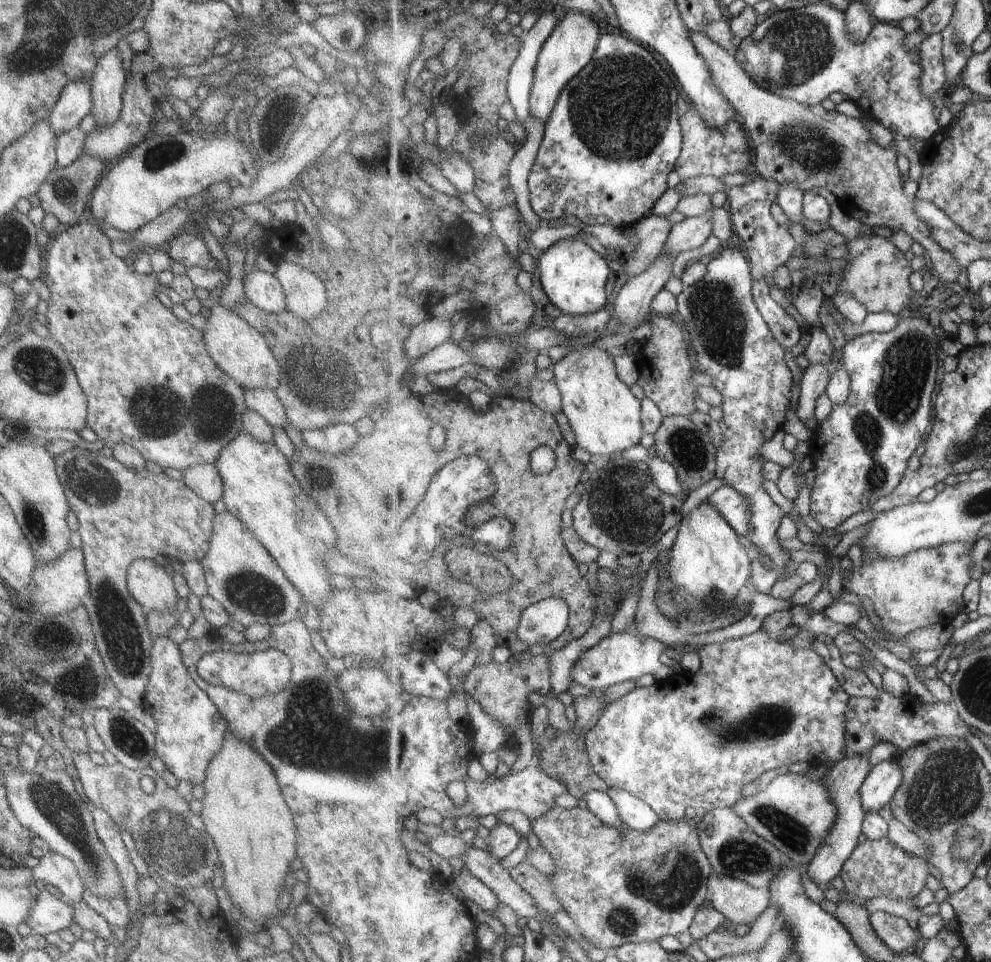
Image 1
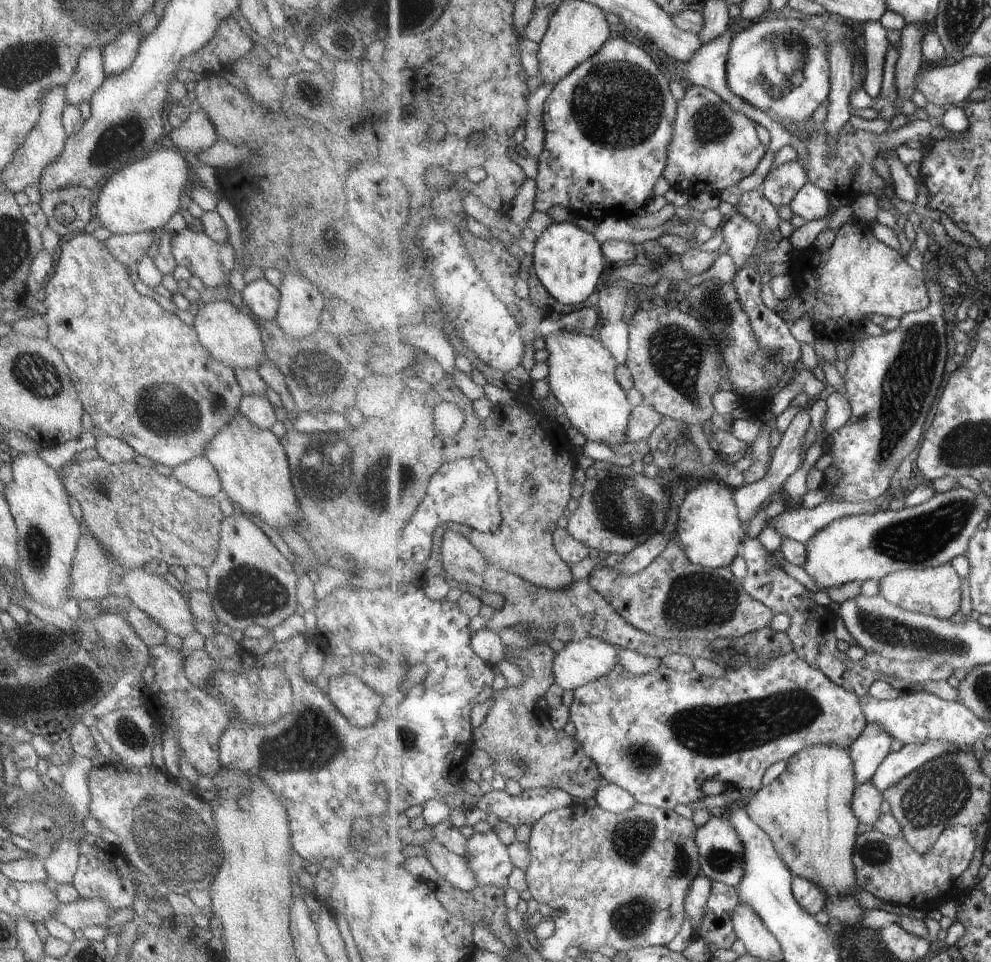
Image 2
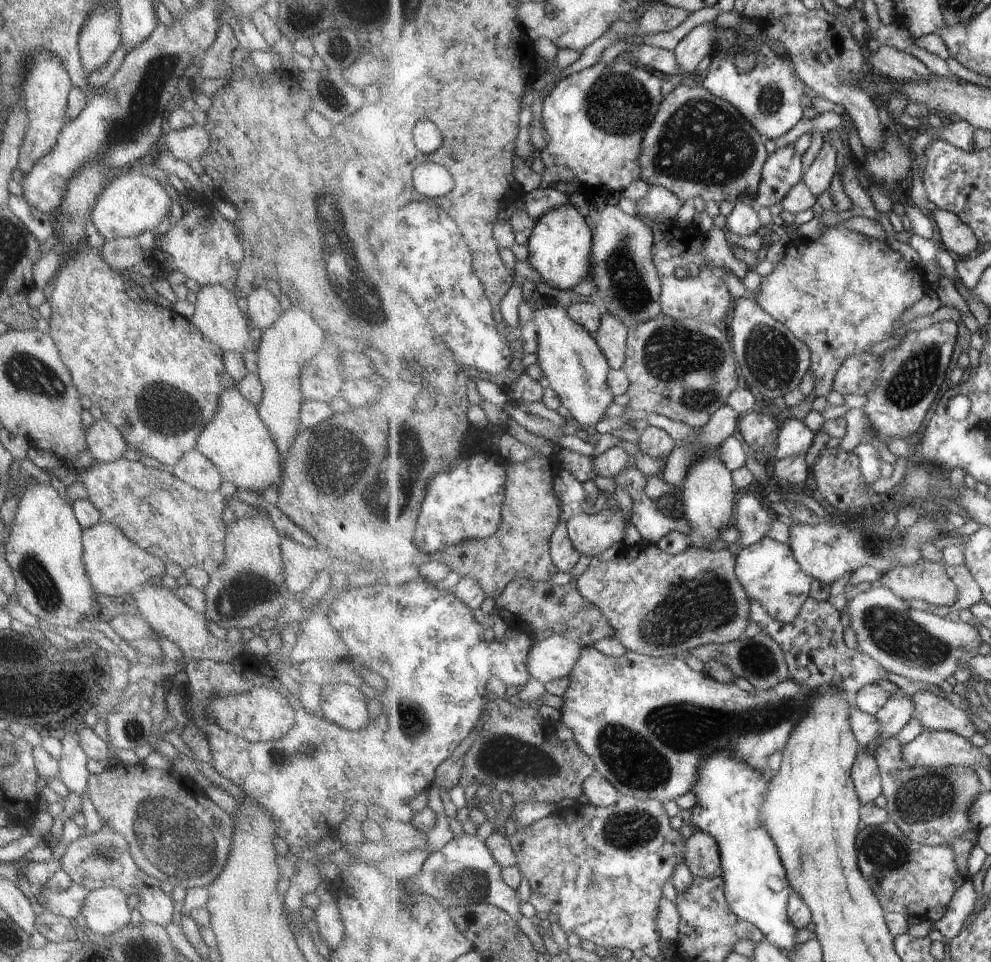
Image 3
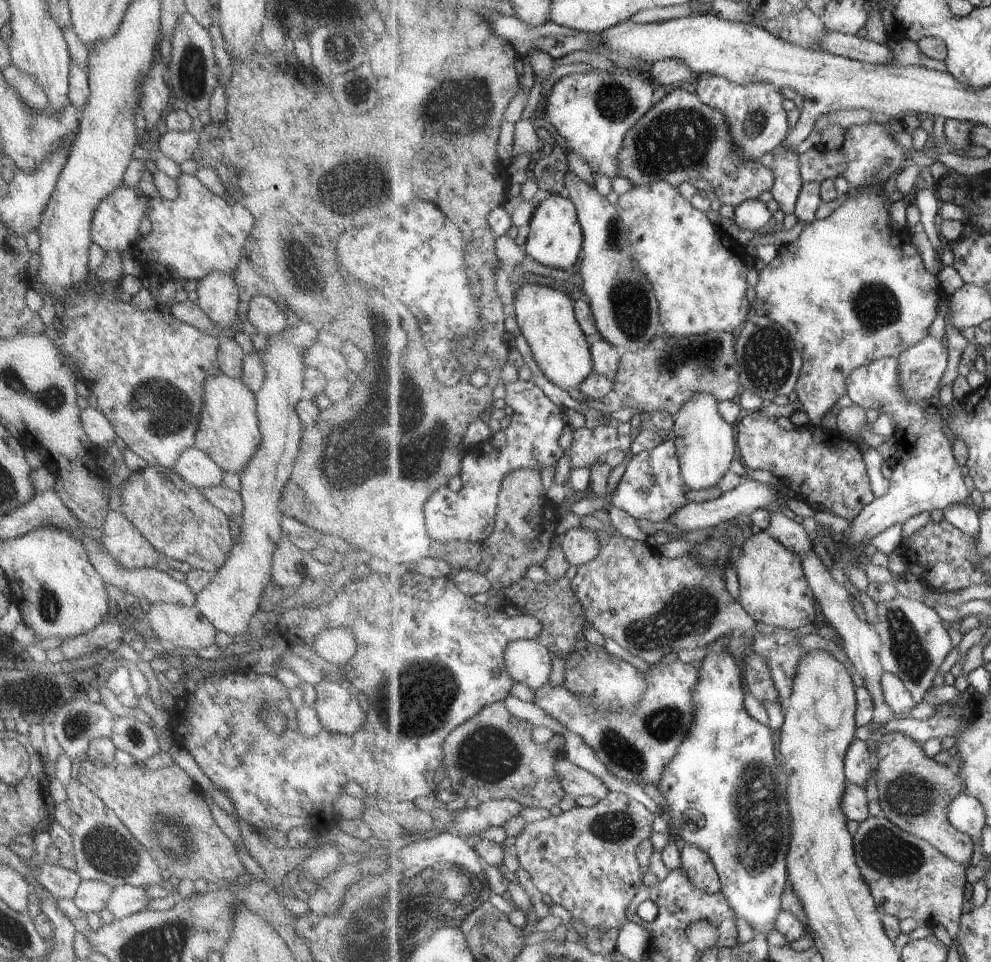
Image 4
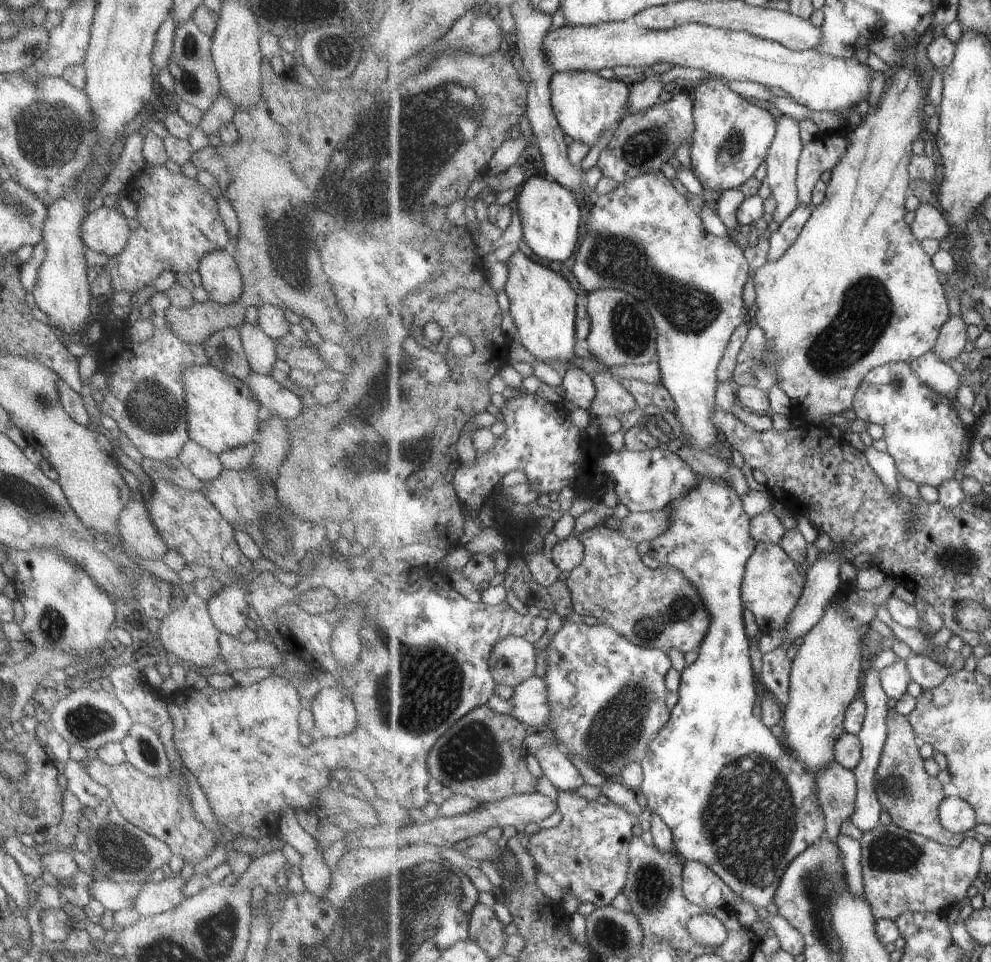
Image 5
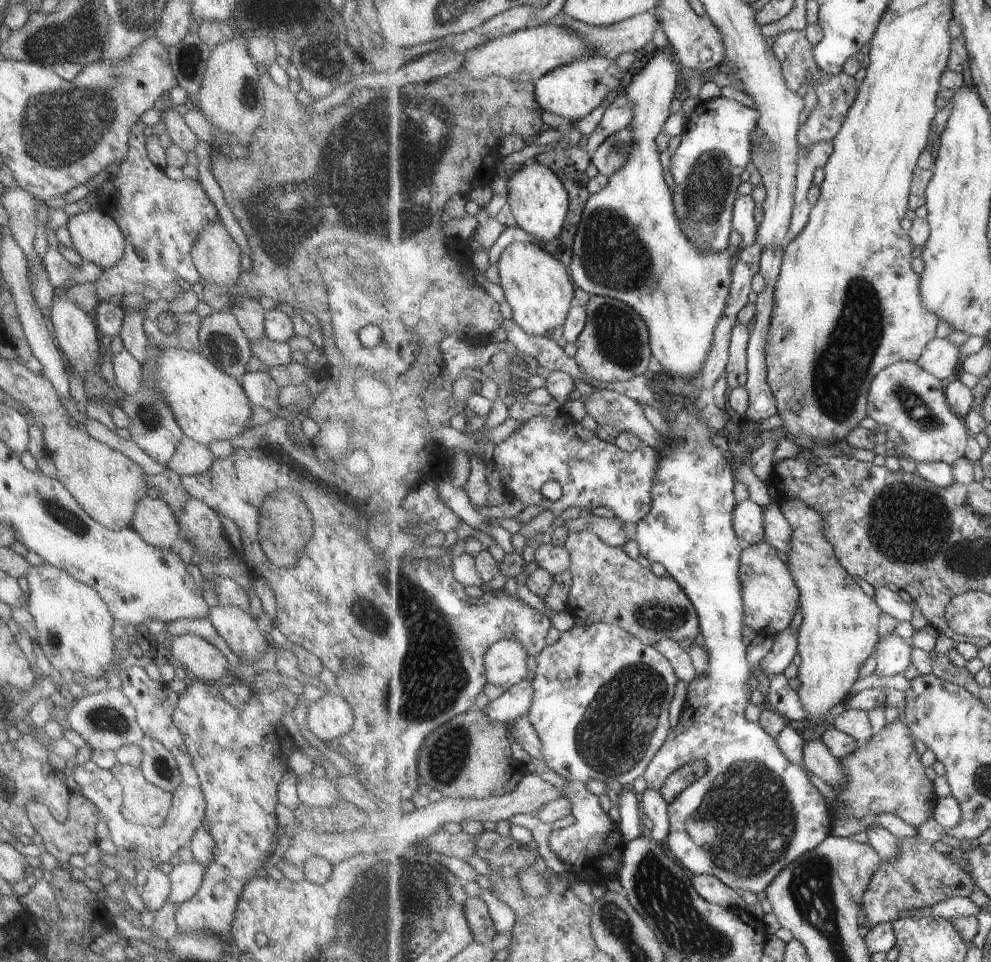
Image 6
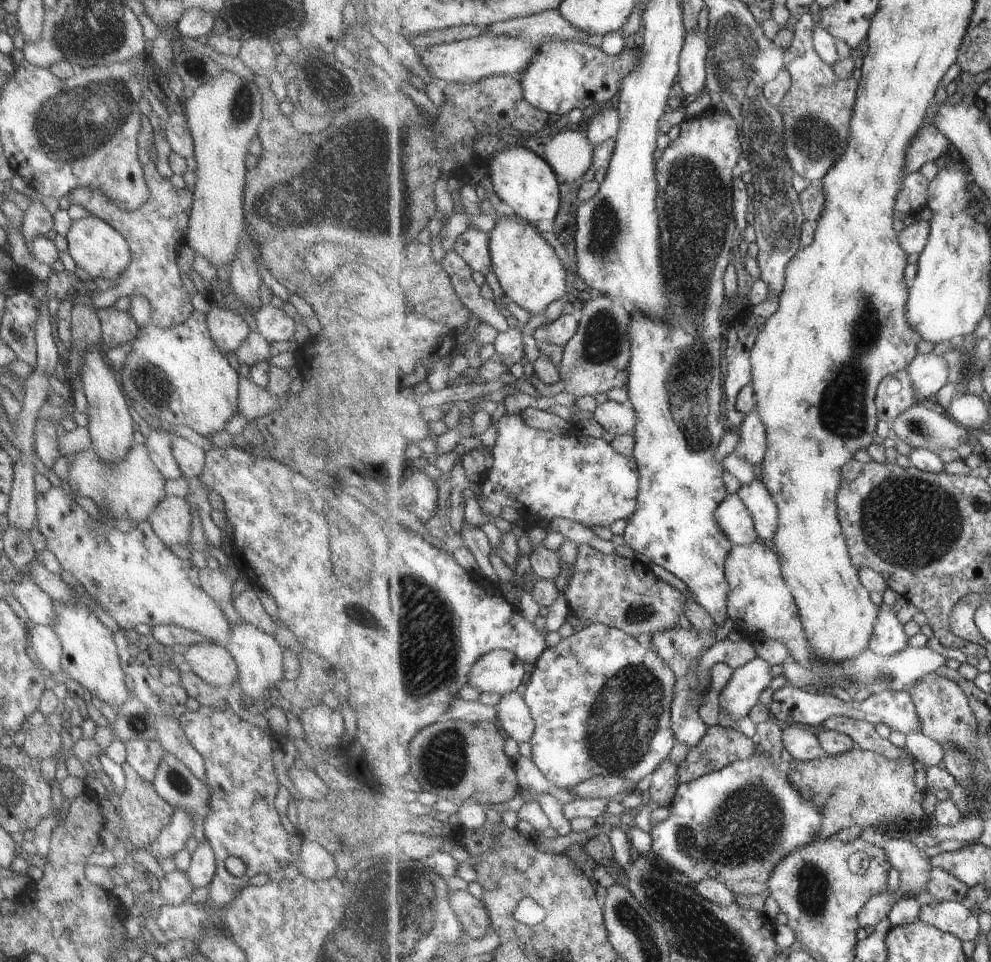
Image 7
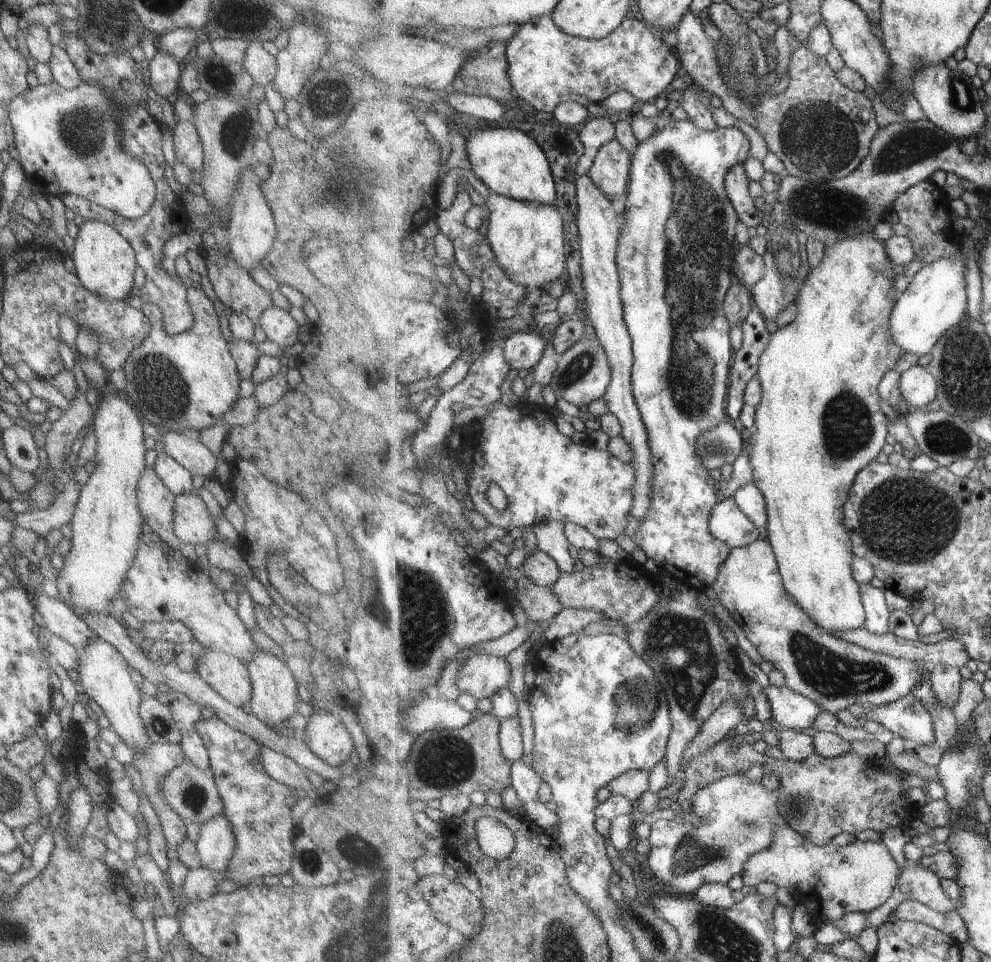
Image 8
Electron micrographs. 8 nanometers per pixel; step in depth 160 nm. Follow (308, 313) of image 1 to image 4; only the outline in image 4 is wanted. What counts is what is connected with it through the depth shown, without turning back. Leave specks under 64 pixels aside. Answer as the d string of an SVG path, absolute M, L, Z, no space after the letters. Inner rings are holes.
M300 321L297 326L286 325L281 332L267 336L266 346L255 350L259 364L263 366L263 383L254 393L255 411L258 419L259 448L251 462L239 474L239 492L242 510L238 517L239 533L233 538L231 550L225 562L219 566L207 586L195 595L195 610L215 628L226 635L244 633L249 620L259 611L263 588L271 582L271 554L283 537L279 528L281 514L278 501L287 482L300 444L301 424L295 414L295 404L305 395L302 389L303 352L315 344L318 331Z

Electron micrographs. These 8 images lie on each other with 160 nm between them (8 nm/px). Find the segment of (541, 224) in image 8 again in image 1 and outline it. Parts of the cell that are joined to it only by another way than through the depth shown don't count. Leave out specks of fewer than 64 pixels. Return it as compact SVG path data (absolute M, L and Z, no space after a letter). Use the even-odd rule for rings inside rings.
M597 346L583 348L569 352L554 364L554 379L557 380L563 392L562 411L566 415L576 437L576 444L588 451L593 460L603 461L613 459L615 454L627 452L629 448L639 446L643 432L641 422L641 400L635 398L631 388L618 376L614 353L601 350Z

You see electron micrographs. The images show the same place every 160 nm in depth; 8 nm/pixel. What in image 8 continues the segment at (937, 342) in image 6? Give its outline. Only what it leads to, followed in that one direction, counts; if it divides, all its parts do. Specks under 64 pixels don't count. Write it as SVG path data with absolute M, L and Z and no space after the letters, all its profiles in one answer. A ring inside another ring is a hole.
M915 365L902 372L900 384L908 408L927 408L939 394L939 380L928 367Z

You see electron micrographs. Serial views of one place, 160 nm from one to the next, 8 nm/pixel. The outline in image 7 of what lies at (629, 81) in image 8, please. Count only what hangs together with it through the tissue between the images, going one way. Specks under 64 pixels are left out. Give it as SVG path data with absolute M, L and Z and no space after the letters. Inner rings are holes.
M551 41L537 46L538 53L534 56L528 69L525 69L522 74L521 82L525 98L535 108L549 114L557 114L557 116L563 116L571 112L573 108L589 108L591 104L609 102L611 98L615 98L619 94L619 90L622 89L623 81L638 67L641 58L641 50L637 52L635 44L632 49L624 50L618 55L606 54L599 49L598 45L581 41Z

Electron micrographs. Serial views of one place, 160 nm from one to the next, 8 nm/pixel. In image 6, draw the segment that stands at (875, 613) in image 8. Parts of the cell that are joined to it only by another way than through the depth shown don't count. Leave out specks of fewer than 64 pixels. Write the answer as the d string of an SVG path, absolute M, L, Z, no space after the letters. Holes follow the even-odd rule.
M891 631L880 639L874 650L877 662L876 676L897 676L911 666L913 646L909 639L901 638L897 632Z

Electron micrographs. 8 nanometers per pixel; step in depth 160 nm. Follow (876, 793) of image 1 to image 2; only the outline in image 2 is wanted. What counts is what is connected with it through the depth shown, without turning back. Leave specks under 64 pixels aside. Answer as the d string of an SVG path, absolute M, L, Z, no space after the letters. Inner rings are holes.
M927 742L927 744L911 744L903 746L898 752L889 754L875 775L872 777L873 784L883 794L887 788L895 786L899 780L903 780L924 766L929 760L961 752L963 748L951 742Z

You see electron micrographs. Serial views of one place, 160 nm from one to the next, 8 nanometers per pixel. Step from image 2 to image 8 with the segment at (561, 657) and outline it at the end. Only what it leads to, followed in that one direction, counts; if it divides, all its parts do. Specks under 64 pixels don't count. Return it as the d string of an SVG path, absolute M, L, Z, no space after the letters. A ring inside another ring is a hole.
M473 655L458 670L456 685L460 693L468 693L478 700L483 698L490 699L499 690L508 688L509 682L511 682L511 666L509 666L506 658Z

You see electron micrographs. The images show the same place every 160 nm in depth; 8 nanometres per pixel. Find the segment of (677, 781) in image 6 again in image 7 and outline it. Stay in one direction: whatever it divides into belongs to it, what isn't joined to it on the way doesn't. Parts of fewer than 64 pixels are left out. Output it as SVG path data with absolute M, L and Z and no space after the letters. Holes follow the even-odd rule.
M710 727L702 741L691 748L689 756L678 764L680 784L723 770L739 760L751 759L754 746L755 740L749 741L735 727Z

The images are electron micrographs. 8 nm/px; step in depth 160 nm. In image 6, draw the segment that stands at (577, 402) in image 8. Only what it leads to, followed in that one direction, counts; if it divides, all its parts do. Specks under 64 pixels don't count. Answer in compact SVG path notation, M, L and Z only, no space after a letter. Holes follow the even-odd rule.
M592 295L585 307L588 321L576 340L574 355L585 374L602 383L626 383L647 375L655 365L655 358L650 345L650 330L637 311L627 303L599 295Z

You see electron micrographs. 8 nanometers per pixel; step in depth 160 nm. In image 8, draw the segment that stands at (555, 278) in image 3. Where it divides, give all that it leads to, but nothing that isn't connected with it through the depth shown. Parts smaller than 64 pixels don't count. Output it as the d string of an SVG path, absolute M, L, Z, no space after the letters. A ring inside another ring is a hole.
M487 126L479 130L463 130L471 170L490 193L515 198L521 202L555 206L557 186L545 150L539 142L519 128Z

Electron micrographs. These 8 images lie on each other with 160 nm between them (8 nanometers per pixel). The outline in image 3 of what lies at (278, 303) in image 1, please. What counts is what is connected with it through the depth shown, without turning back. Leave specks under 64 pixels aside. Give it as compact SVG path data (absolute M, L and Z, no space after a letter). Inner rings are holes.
M256 287L247 294L247 314L246 319L249 325L258 328L260 331L266 330L281 314L278 298L275 298L269 289Z

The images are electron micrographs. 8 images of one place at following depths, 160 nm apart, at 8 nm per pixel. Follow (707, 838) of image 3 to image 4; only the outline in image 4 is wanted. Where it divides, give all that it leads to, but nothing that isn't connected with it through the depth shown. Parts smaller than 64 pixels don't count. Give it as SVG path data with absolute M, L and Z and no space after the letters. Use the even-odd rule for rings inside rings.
M683 843L680 845L682 868L689 874L691 882L710 894L722 891L719 874L715 869L711 856L699 846Z

